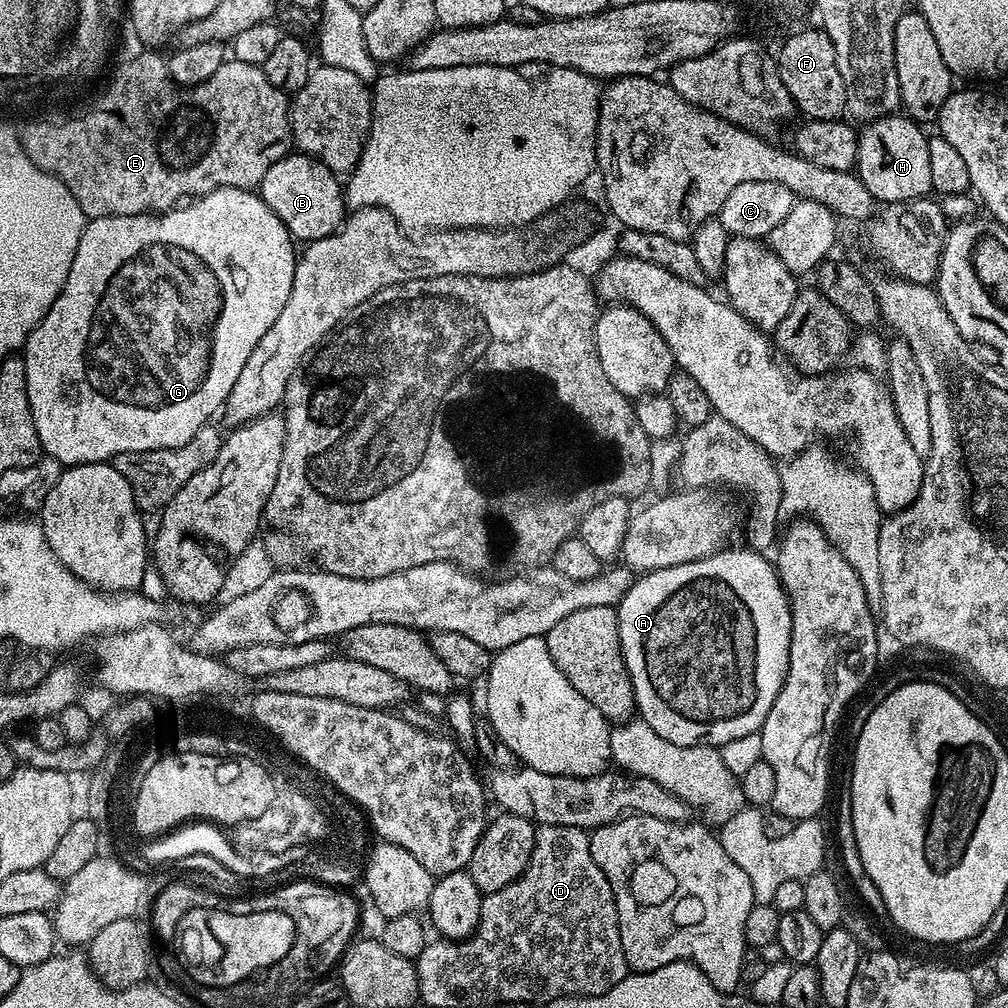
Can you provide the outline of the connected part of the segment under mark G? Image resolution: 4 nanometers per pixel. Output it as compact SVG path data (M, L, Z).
M219 188L159 214L97 216L89 219L82 230L78 250L74 250L70 274L66 274L66 282L54 306L50 306L42 322L38 322L38 326L29 334L22 349L30 410L43 455L53 456L62 466L99 464L111 461L123 452L177 448L190 442L190 438L194 438L194 434L198 434L198 430L211 421L208 419L223 409L230 390L234 390L234 382L238 382L238 374L242 374L242 366L246 366L246 358L254 354L254 346L262 342L270 326L274 326L274 318L282 314L282 306L286 306L286 298L290 298L297 259L297 245L278 214L266 206L259 194L247 188Z

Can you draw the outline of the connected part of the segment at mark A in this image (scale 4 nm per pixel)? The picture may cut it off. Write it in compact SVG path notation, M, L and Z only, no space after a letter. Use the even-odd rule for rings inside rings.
M741 546L733 552L721 550L701 560L645 572L639 578L633 579L630 590L626 590L619 604L615 605L620 649L622 658L626 662L626 670L630 674L632 696L636 700L635 711L639 719L648 723L657 736L668 742L674 742L677 746L719 749L726 742L734 742L734 738L743 738L745 734L759 732L760 727L766 722L766 714L770 714L774 706L774 698L778 698L788 673L792 615L788 605L788 596L780 586L780 579L776 576L773 561L769 557L767 560L764 556L767 555Z

